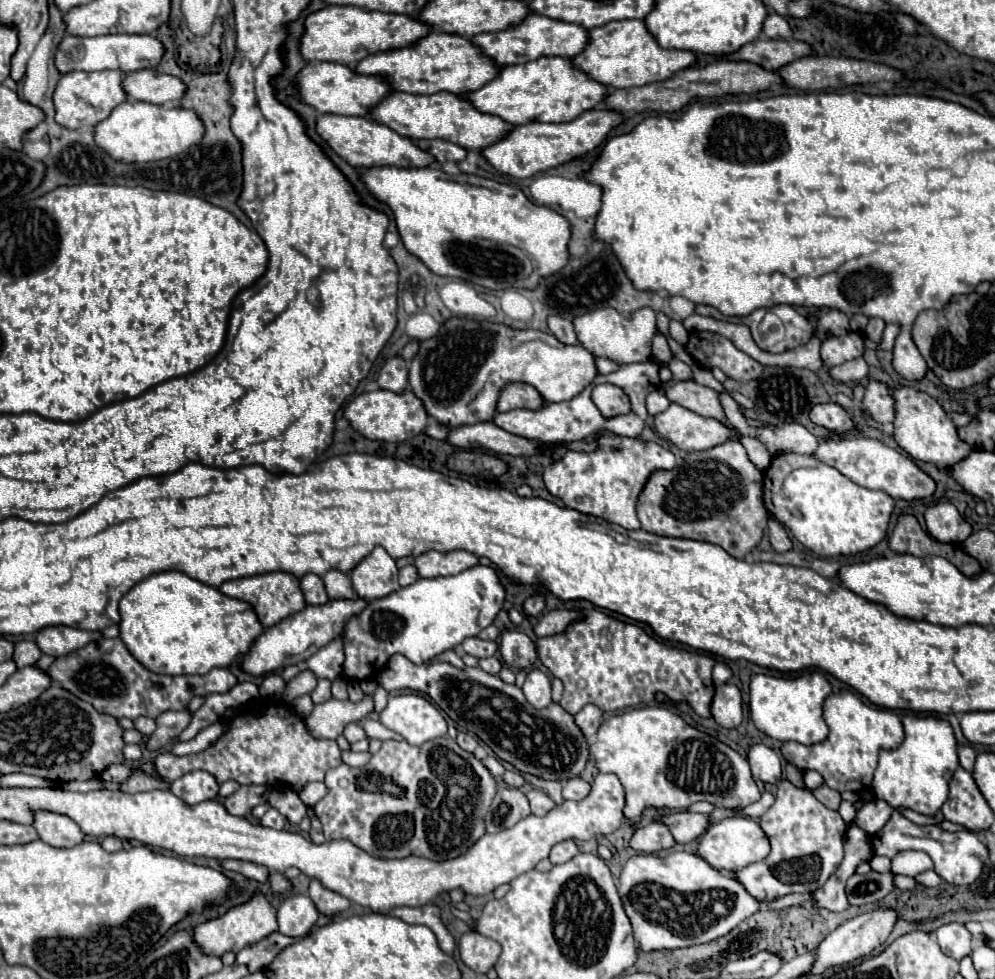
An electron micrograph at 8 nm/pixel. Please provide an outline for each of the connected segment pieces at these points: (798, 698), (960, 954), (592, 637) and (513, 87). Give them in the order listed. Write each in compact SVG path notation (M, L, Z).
M804 672L796 678L776 678L776 676L766 676L766 674L756 674L750 682L750 716L756 728L774 740L780 740L780 742L794 740L806 746L820 744L828 738L828 726L822 718L822 706L830 694L832 694L832 686L820 672Z
M946 924L946 926L940 926L936 932L934 932L942 952L950 958L954 958L956 962L960 962L964 956L970 956L970 952L974 950L974 944L972 944L972 938L970 938L970 932L962 926L962 924Z
M582 610L582 618L572 622L566 632L554 634L548 638L538 638L532 648L522 646L524 634L516 630L506 630L502 632L502 644L500 644L500 654L502 660L518 670L526 670L534 664L536 658L564 684L564 696L560 700L560 706L568 714L578 714L586 704L596 704L603 712L623 711L630 706L638 706L644 702L650 702L654 694L662 692L666 698L672 702L686 702L698 716L710 718L710 706L714 698L714 686L712 686L712 666L714 660L708 654L698 654L698 652L688 652L688 650L676 650L670 648L654 638L650 638L642 628L634 624L624 624L620 620L610 618L608 614L600 610Z
M542 56L526 64L500 68L494 80L474 92L460 94L460 98L468 100L478 112L494 114L512 126L520 126L528 122L570 122L584 110L600 106L606 92L606 86L584 78L580 70L572 70L568 58Z

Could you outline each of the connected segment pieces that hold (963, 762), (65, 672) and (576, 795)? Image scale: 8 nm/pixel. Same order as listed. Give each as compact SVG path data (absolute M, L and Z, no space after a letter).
M960 746L958 748L958 756L960 756L960 766L968 772L972 772L974 768L974 760L976 760L976 752L970 746Z
M100 638L66 656L58 656L48 668L48 676L76 698L92 704L98 712L114 718L158 718L166 710L184 710L192 696L208 696L212 692L228 692L238 680L228 668L214 668L204 676L164 676L146 670L124 646L120 638Z
M568 778L564 782L562 796L564 800L582 800L588 796L588 790L590 790L590 784L584 782L582 778Z

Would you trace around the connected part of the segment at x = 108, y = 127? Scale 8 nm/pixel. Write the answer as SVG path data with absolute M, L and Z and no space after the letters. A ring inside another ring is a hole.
M126 100L116 106L110 116L94 126L94 142L102 148L110 158L126 164L134 162L156 162L162 158L170 158L198 144L204 136L202 120L186 108L166 108L154 106L148 102Z

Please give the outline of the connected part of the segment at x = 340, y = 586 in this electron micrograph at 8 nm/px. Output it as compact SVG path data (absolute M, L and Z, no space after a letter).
M330 570L322 580L324 580L330 600L352 600L354 598L354 588L352 588L348 574L340 570Z

